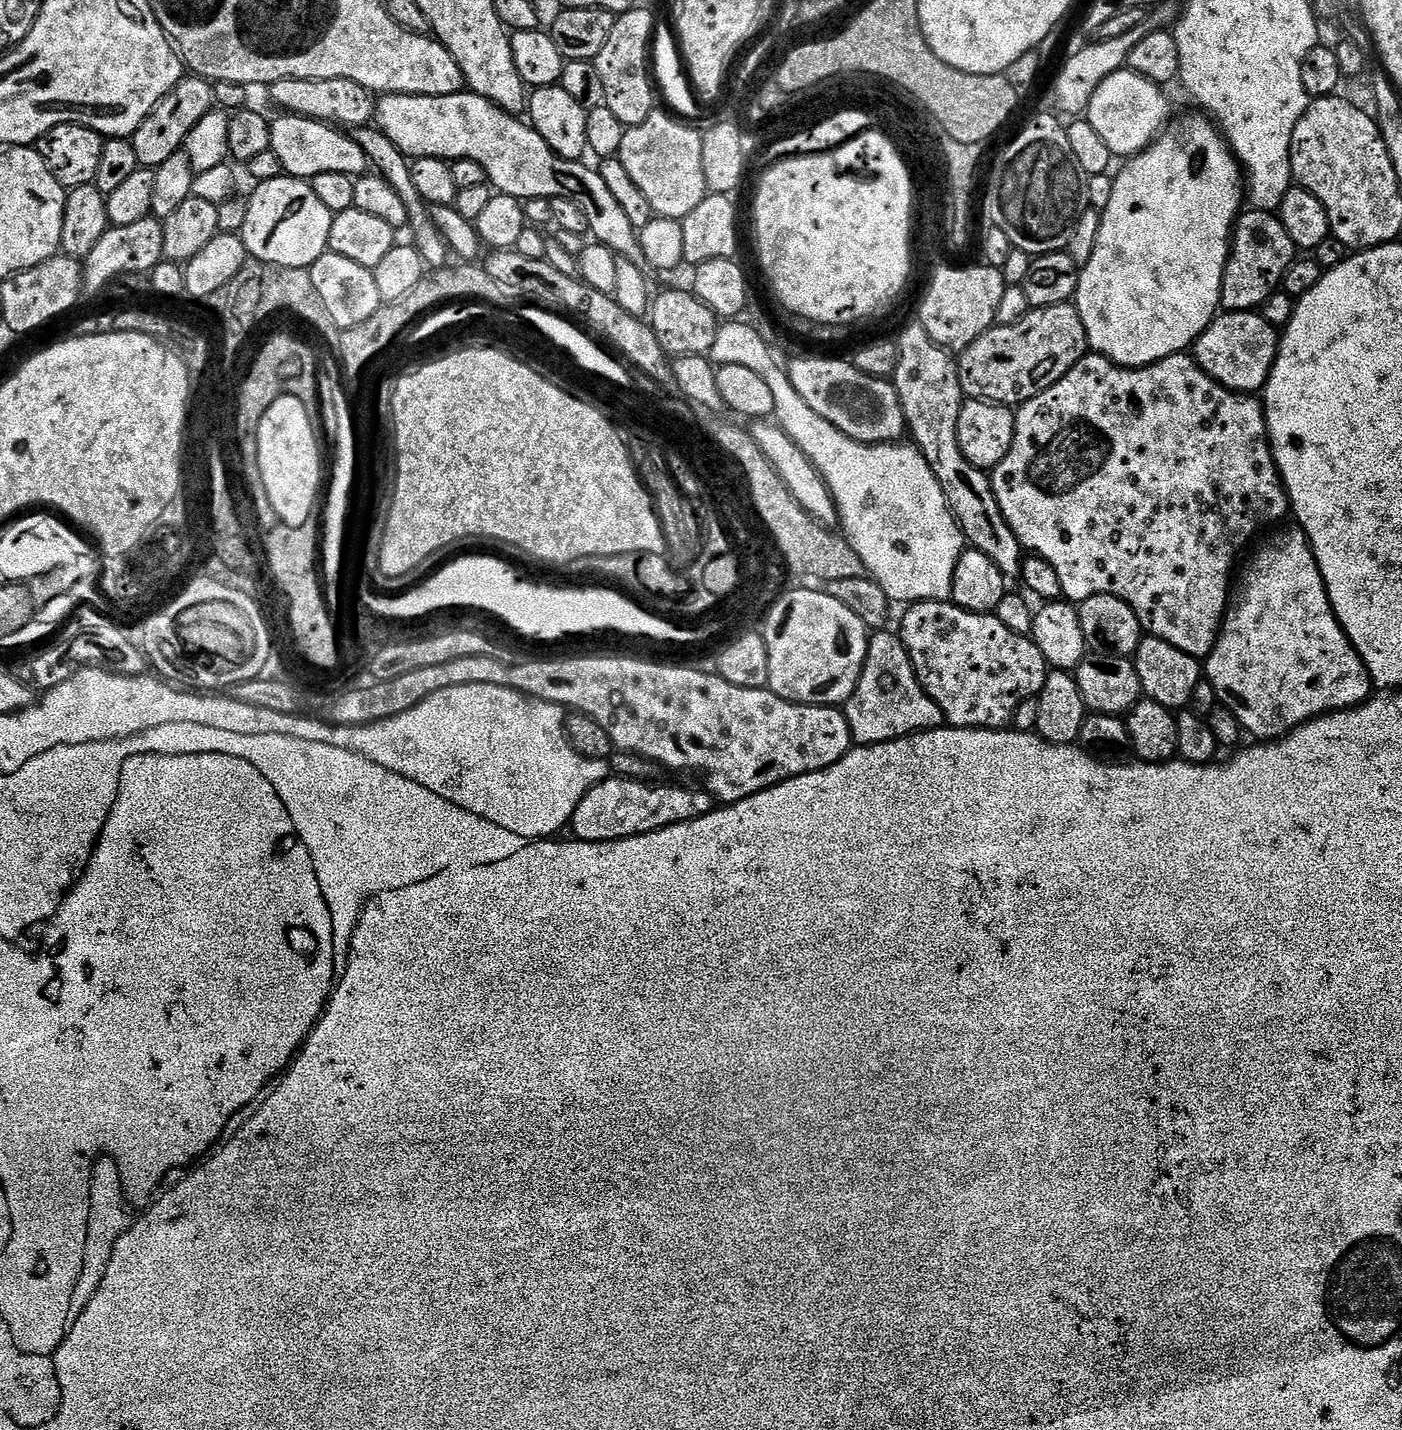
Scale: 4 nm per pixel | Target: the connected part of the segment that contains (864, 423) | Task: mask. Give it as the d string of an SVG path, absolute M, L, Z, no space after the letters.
M800 356L786 364L786 371L806 406L810 406L818 418L826 418L826 422L830 422L834 430L846 434L846 438L863 444L894 444L905 439L908 427L902 414L902 404L898 402L896 385L887 379L867 376L851 359L831 360L828 356Z

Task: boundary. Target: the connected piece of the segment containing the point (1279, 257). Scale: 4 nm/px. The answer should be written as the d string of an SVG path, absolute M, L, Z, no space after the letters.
M1245 211L1232 229L1230 251L1220 291L1221 309L1224 312L1250 312L1259 309L1283 285L1286 270L1297 256L1298 249L1286 234L1279 215Z

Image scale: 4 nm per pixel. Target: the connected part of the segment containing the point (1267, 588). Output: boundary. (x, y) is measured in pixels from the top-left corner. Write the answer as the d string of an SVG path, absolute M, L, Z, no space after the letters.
M1292 526L1289 532L1280 532L1277 536L1272 536L1256 552L1256 557L1244 568L1244 573L1239 573L1234 584L1234 591L1230 596L1228 611L1224 617L1224 623L1220 629L1219 636L1216 637L1216 644L1212 647L1212 652L1203 661L1202 672L1206 677L1206 684L1212 687L1212 692L1217 696L1219 703L1228 709L1232 717L1237 720L1241 729L1252 736L1257 736L1260 742L1275 742L1295 732L1309 721L1317 720L1320 716L1327 716L1330 712L1345 712L1348 708L1357 708L1373 695L1374 685L1372 679L1368 677L1366 666L1362 658L1354 650L1354 646L1348 641L1348 636L1342 630L1338 618L1328 601L1328 595L1324 589L1324 579L1318 570L1318 562L1312 553L1312 546L1305 538L1299 527Z

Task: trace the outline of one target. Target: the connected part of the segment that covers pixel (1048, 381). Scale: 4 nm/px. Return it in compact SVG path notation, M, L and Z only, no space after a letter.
M1075 303L1049 308L1033 308L1014 326L993 326L975 340L965 352L959 353L960 385L969 400L987 400L989 404L1019 406L1030 398L1050 390L1089 351L1088 339Z

